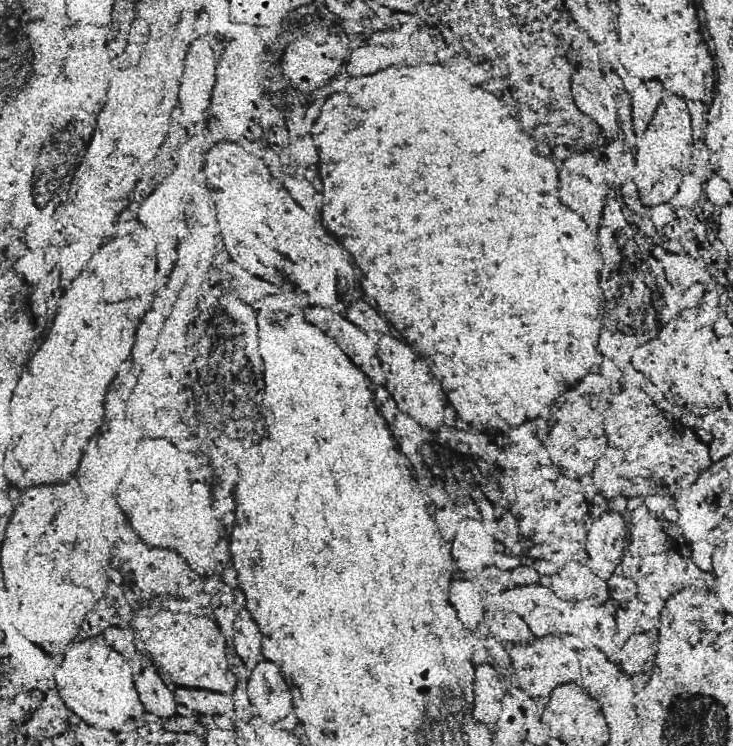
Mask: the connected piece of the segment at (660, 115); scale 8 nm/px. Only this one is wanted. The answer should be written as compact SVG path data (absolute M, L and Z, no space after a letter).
M668 95L664 97L654 113L654 119L644 131L644 139L636 149L636 165L632 171L632 183L638 191L638 197L644 205L654 207L662 203L670 203L674 193L678 191L682 177L690 169L690 155L692 155L692 131L690 131L690 117L688 117L690 103L682 97Z

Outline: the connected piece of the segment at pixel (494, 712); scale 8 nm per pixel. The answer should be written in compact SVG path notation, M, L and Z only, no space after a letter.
M488 663L476 667L472 689L474 689L472 719L478 723L496 723L502 711L500 709L502 685L496 681L496 671Z

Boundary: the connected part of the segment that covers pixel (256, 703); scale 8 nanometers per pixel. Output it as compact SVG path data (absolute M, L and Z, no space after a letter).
M258 661L252 669L248 691L252 707L268 725L276 725L292 711L292 691L282 677L280 667L270 661Z

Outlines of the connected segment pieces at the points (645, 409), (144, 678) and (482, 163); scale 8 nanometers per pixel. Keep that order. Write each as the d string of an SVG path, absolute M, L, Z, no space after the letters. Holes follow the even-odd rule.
M624 387L622 393L614 395L612 409L604 423L604 439L606 439L608 447L606 447L604 457L598 461L598 465L592 471L592 481L594 481L596 491L608 501L612 501L616 497L630 499L630 497L638 495L640 499L646 499L648 495L656 495L656 497L668 499L668 505L672 505L676 495L684 493L710 462L708 447L702 445L695 437L693 440L693 437L690 436L691 430L687 434L686 432L684 434L682 430L683 425L680 428L674 427L672 419L662 409L658 409L642 391L638 391L634 387Z
M136 653L130 659L130 665L134 671L134 685L146 711L158 719L168 719L170 715L174 715L176 699L156 673L152 661L148 661L142 653Z
M392 65L372 75L350 79L346 95L350 101L344 101L344 93L332 93L326 101L324 113L312 127L312 137L320 151L318 175L323 184L321 214L324 229L332 231L340 241L356 239L360 243L346 245L346 249L366 273L362 289L368 302L378 304L389 323L394 323L406 342L430 363L434 377L438 379L459 419L472 421L476 431L491 430L500 435L539 416L551 406L565 381L580 379L592 366L597 366L599 357L595 347L600 333L600 298L588 227L576 213L558 201L558 171L552 149L524 133L518 121L506 115L498 95L486 91L484 87L468 85L452 69L442 65ZM498 197L510 199L514 209L510 213L500 211L496 207Z

